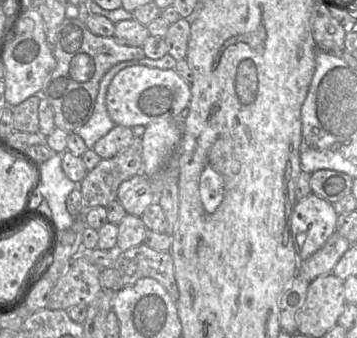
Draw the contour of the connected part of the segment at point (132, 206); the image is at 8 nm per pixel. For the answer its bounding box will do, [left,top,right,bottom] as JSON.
[117,173,155,217]

